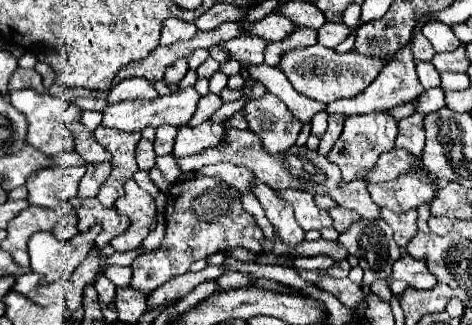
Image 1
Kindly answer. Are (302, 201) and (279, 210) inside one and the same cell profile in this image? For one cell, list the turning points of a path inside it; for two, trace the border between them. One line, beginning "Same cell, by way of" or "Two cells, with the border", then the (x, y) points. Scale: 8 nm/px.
Two cells, with the border (278, 191), (278, 196), (284, 198), (285, 201), (288, 201), (293, 206), (293, 215), (295, 215), (296, 217), (296, 222), (305, 231)

